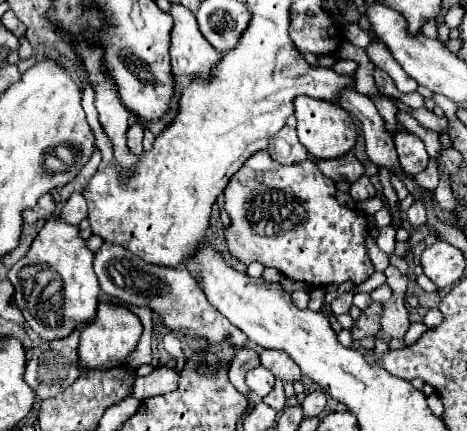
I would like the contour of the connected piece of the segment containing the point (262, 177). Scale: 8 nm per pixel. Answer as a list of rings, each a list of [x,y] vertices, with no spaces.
[[[268,151],[254,153],[244,167],[240,167],[228,181],[224,189],[224,209],[230,215],[230,227],[224,231],[226,247],[244,265],[254,261],[276,267],[284,277],[292,281],[302,281],[310,287],[326,287],[330,283],[354,281],[360,285],[366,281],[374,267],[368,259],[364,237],[366,237],[366,217],[354,209],[340,205],[336,199],[328,199],[328,177],[324,177],[316,161],[306,159],[296,165],[280,165]]]

